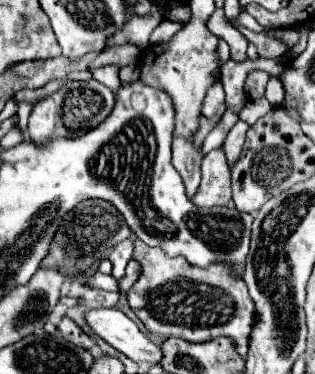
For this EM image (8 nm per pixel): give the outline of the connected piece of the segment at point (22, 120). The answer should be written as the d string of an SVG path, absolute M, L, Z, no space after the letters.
M22 102L22 104L18 104L17 126L24 134L27 133L30 112L32 112L32 104L28 104L28 102Z

